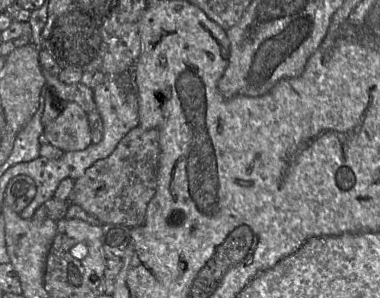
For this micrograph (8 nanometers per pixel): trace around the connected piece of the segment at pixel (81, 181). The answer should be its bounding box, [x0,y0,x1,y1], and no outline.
[71,125,159,228]

